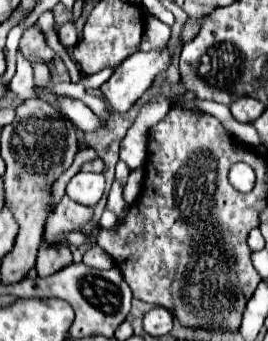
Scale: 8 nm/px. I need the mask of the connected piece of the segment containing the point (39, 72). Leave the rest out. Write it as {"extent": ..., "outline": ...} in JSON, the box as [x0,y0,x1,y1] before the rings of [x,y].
{"extent":[32,65,50,87],"outline":[[[32,65],[34,69],[34,85],[36,87],[46,87],[50,81],[50,71],[46,65]]]}

